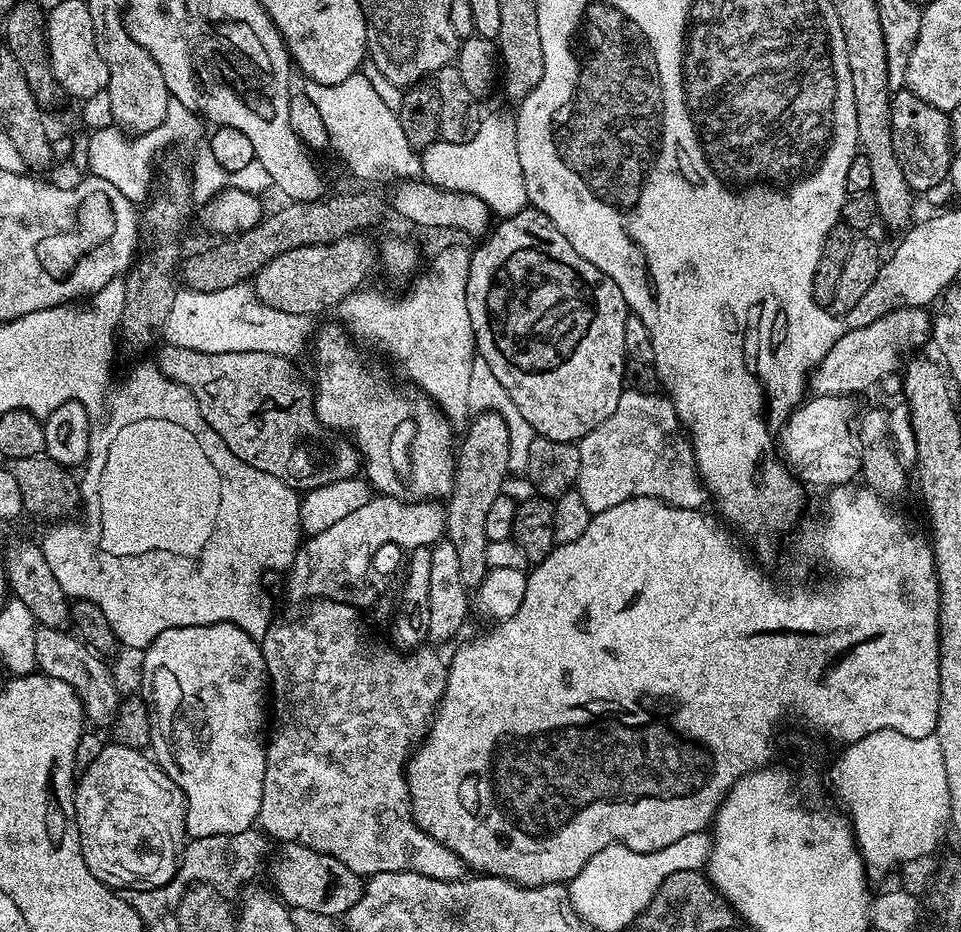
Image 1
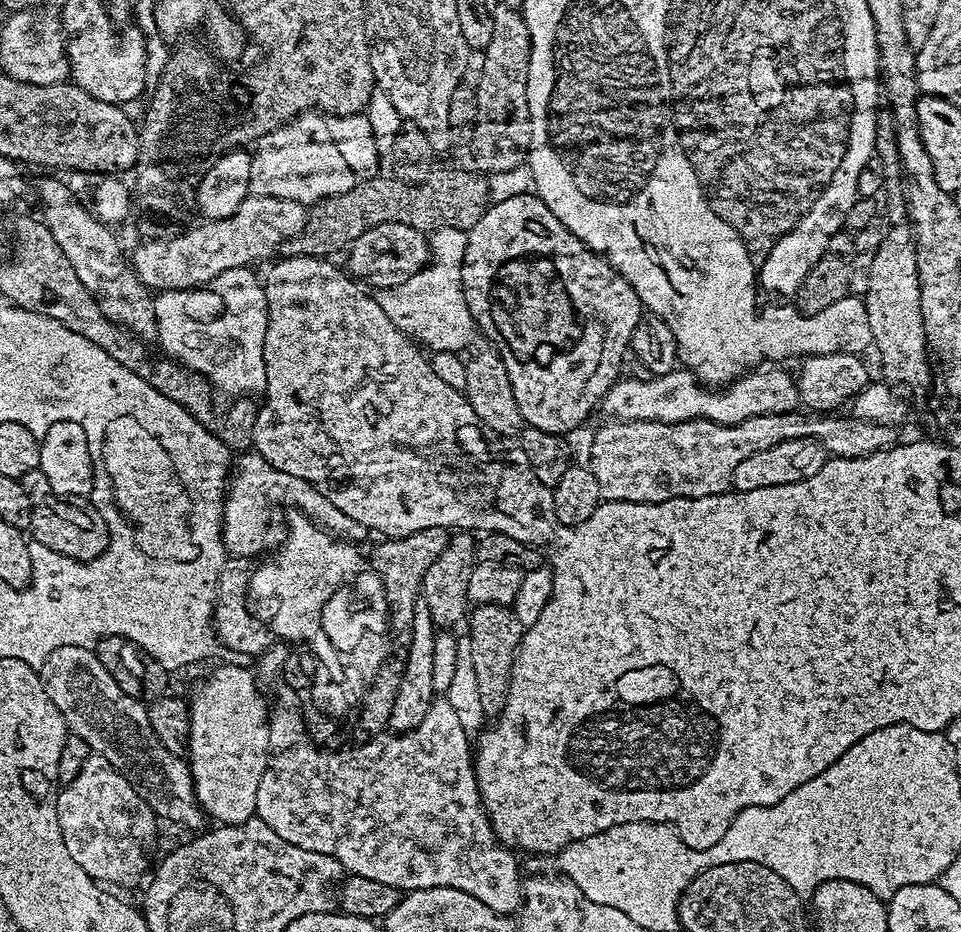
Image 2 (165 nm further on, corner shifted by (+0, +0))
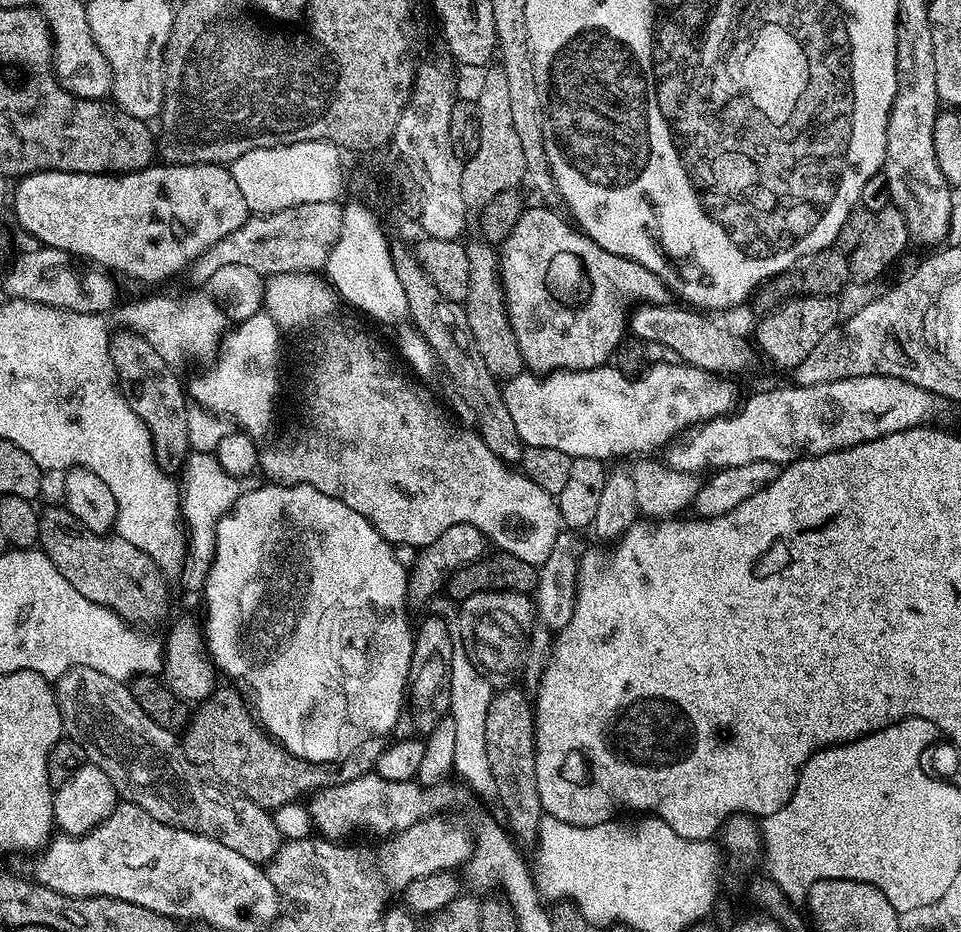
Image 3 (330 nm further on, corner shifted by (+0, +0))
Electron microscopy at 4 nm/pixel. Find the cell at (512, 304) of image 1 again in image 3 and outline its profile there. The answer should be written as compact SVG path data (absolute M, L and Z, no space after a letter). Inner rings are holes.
M525 207L498 252L504 301L518 350L525 365L537 374L603 368L615 357L616 348L625 339L630 306L637 302L663 306L669 303L670 289L658 274L646 270L646 266L610 254L605 245L594 242L579 227L551 212L548 209L551 207L540 207L544 208Z

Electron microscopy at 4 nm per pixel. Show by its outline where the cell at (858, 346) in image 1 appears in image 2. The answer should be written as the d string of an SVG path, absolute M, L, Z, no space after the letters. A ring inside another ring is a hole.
M768 366L763 370L753 370L747 376L733 380L723 390L713 390L697 381L696 375L687 370L673 370L665 376L652 376L648 380L627 380L621 378L604 395L603 411L609 412L609 417L617 420L658 420L668 424L686 420L709 420L719 424L737 424L746 422L746 418L754 418L762 414L782 414L797 411L800 404L800 391L796 389L793 373L783 372L783 367Z

